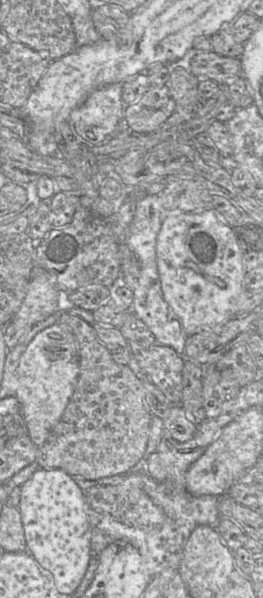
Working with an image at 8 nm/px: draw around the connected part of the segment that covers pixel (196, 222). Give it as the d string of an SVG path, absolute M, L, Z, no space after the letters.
M216 209L171 213L162 222L156 257L164 299L180 319L187 336L207 328L219 327L237 316L237 298L246 290L246 271L235 232Z

